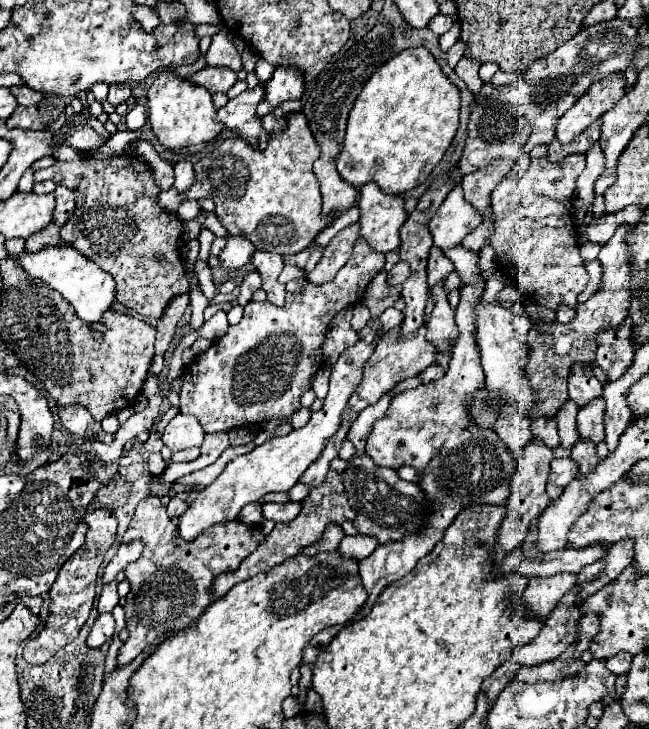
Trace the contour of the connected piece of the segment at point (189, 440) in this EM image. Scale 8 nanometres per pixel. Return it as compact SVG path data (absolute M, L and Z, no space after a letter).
M178 413L166 427L162 441L168 449L172 451L182 451L190 447L200 447L204 441L204 431L192 415L182 415Z

